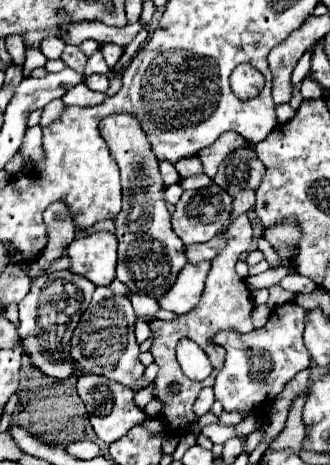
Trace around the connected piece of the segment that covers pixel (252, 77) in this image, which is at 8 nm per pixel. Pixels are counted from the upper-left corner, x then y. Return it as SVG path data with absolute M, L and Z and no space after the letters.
M239 65L231 75L231 91L242 101L256 97L264 84L263 75L251 65Z

